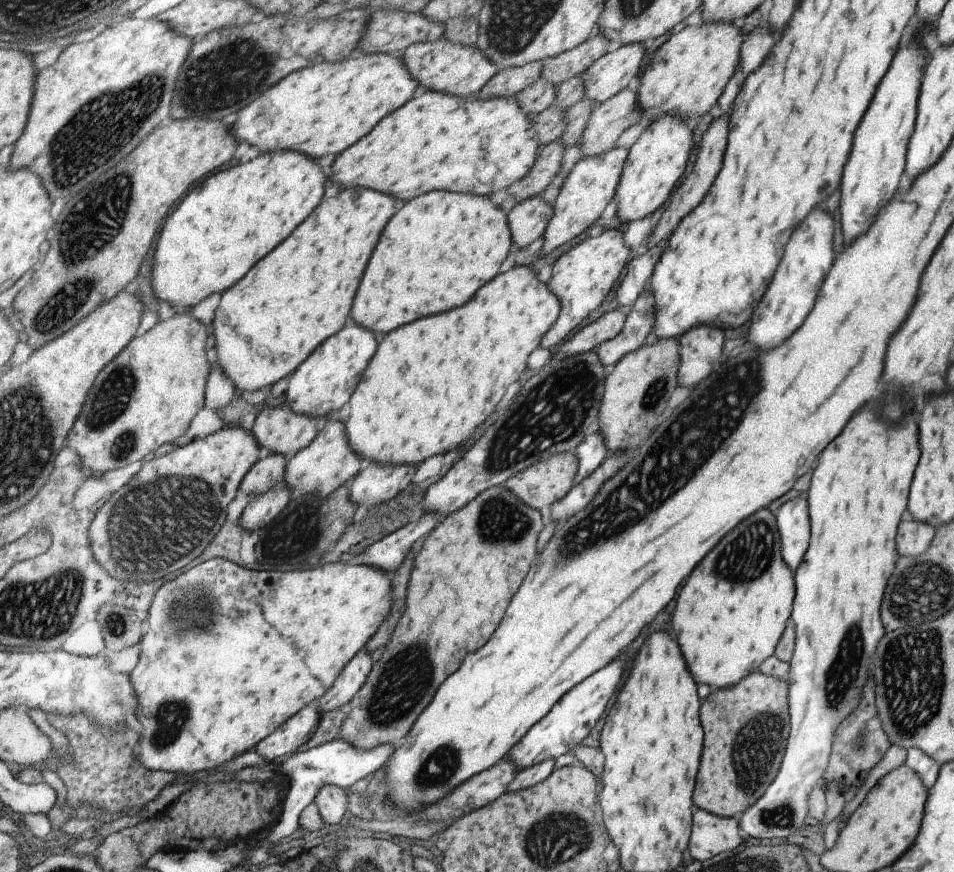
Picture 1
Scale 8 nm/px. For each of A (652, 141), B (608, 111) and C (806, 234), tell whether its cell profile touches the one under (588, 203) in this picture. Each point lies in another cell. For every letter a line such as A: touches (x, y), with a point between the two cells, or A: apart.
A: touches (620, 173)
B: touches (599, 154)
C: apart

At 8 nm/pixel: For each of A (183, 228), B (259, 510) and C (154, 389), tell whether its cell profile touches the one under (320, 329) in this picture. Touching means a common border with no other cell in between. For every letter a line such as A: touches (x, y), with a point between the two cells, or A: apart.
A: touches (274, 249)
B: apart
C: touches (211, 342)

